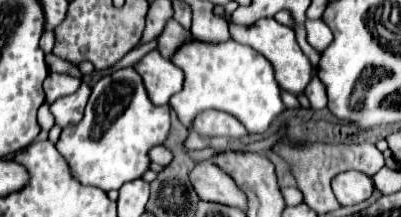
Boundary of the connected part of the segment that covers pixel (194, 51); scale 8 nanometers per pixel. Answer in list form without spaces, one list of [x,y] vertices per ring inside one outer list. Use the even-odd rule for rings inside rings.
[[[194,38],[186,40],[170,60],[184,72],[182,90],[170,98],[170,106],[176,110],[184,126],[190,126],[190,120],[198,112],[214,108],[236,116],[248,132],[262,134],[284,110],[280,100],[280,86],[274,80],[270,62],[266,62],[264,56],[250,46],[242,46],[234,40],[212,44]]]

